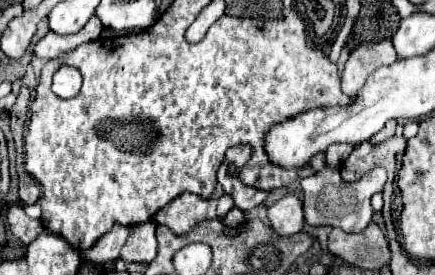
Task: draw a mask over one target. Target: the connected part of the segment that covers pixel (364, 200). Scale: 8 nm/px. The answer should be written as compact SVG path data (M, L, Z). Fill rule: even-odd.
M324 167L316 175L304 177L302 179L302 189L304 189L304 213L306 213L306 223L320 227L340 227L348 233L358 233L366 229L366 225L372 221L372 205L370 197L378 191L382 191L386 183L386 169L374 167L370 173L366 173L362 179L354 183L344 183L340 177L340 171L334 167ZM342 187L342 193L336 193L336 189Z

